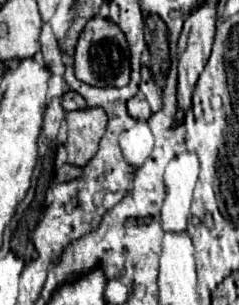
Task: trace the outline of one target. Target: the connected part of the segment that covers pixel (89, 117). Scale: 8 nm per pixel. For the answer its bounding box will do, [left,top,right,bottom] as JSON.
[65,107,107,167]

